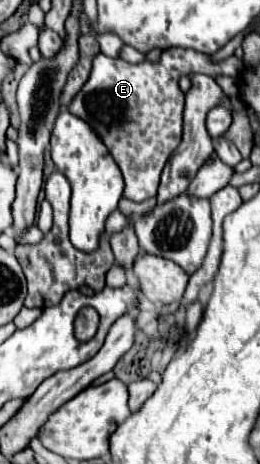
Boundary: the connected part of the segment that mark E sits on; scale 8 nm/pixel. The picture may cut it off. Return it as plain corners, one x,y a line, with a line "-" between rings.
180,47
166,49
156,63
144,59
136,65
100,53
94,57
90,79
76,93
68,105
68,111
84,119
96,131
96,135
100,135
102,143
108,147
124,175
124,197
140,203
156,195
162,167
182,139
184,93
178,87
178,79
190,73
236,77
242,65
242,59
234,55
222,61
214,61
212,55

